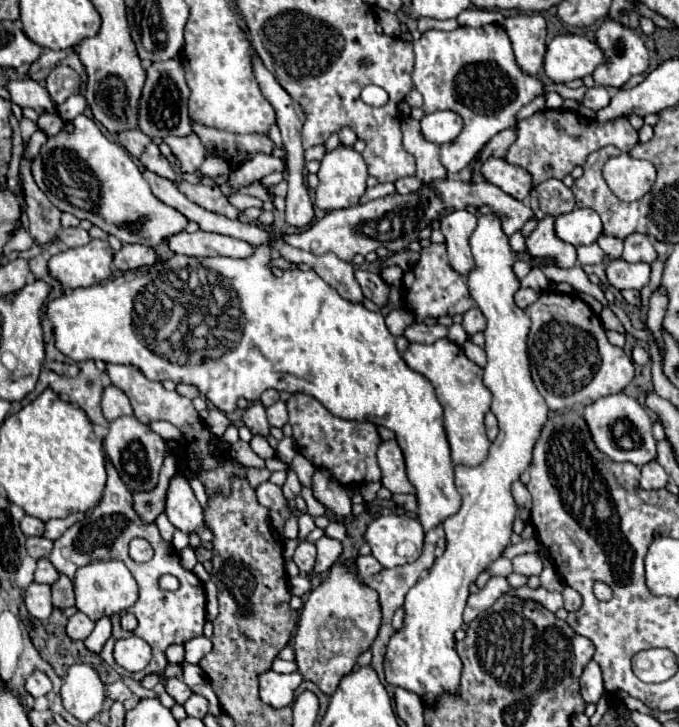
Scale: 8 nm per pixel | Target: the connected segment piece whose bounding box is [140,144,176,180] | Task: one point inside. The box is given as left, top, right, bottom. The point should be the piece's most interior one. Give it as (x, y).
(152, 159)

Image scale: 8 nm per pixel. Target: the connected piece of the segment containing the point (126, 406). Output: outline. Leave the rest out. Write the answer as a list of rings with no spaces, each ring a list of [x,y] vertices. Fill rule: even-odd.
[[[108,386],[102,396],[102,414],[106,420],[116,420],[118,416],[132,416],[132,406],[122,390]]]

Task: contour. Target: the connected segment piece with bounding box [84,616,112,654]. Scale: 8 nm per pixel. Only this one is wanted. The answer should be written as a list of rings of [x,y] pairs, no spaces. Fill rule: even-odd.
[[[100,618],[98,622],[96,622],[96,628],[92,630],[92,634],[84,640],[84,644],[86,644],[86,648],[90,650],[90,652],[96,652],[96,654],[100,654],[100,650],[102,650],[102,646],[106,644],[106,640],[110,638],[110,634],[112,634],[112,624],[110,624],[110,618]]]

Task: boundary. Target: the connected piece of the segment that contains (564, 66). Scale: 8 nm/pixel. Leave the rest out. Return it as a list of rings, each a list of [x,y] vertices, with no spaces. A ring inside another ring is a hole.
[[[570,34],[556,36],[544,56],[544,70],[552,82],[570,82],[574,78],[584,78],[598,68],[598,64],[608,64],[606,54],[596,42],[586,36]]]

